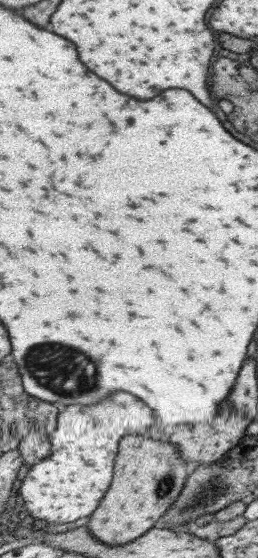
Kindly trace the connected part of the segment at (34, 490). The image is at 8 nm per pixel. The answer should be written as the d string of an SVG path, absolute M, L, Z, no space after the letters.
M120 392L98 406L67 405L59 414L51 440L54 452L62 454L50 454L50 458L36 464L19 488L23 500L28 502L27 511L45 524L66 524L92 516L112 484L122 438L144 432L147 436L150 428L154 428L154 412L128 392Z

